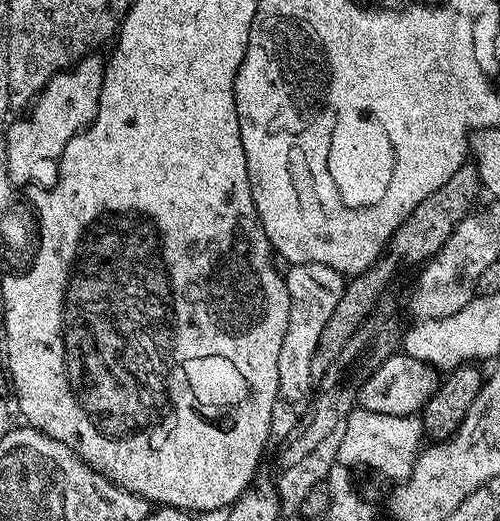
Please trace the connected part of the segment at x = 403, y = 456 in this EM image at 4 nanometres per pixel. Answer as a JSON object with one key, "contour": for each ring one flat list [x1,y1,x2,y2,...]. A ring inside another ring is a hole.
{"contour":[[360,408,354,409,343,432,343,444,339,444,338,463,350,468,366,466,377,474,392,480,404,480,411,476,417,455,423,449,423,427,420,417,380,414]]}

